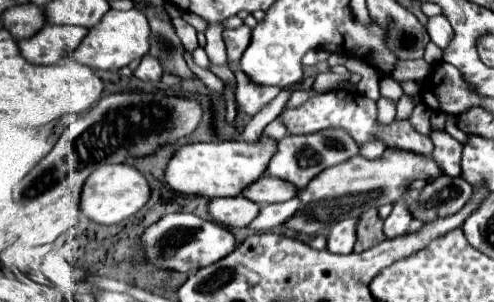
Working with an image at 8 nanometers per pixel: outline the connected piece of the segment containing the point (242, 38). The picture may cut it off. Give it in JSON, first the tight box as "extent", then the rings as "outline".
{"extent":[223,26,251,64],"outline":[[[241,26],[241,28],[235,28],[235,30],[227,28],[223,32],[223,40],[225,40],[225,46],[227,46],[229,64],[237,64],[239,58],[243,56],[243,52],[245,52],[245,48],[249,46],[251,28],[249,26]]]}

